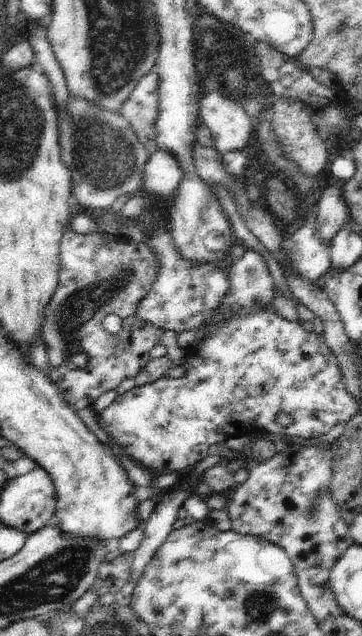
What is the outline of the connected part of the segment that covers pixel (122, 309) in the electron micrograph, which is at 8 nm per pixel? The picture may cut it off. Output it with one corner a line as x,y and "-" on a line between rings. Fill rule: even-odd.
68,229
62,239
62,277
56,297
48,305
48,315
44,323
44,341
50,357
50,377
58,383
64,399
74,407
74,411
86,411
96,405
96,401
108,391
116,391
126,379
134,379
148,359
148,351
158,345
162,329
150,325
138,317
140,301
150,293
152,285
160,275
160,259
150,249
150,245
128,243
124,237
114,237
110,233
82,235
-
108,315
118,315
122,319
120,333
108,333
102,323

